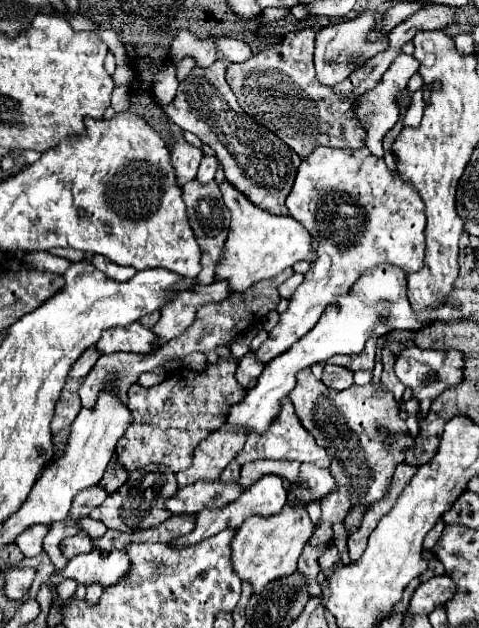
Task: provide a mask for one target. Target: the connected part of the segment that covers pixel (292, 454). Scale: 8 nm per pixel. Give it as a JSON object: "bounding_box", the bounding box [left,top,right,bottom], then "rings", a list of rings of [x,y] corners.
{"bounding_box":[237,399,331,467],"rings":[[[287,399],[283,401],[285,405],[281,407],[281,413],[279,417],[275,419],[273,427],[269,427],[269,431],[265,431],[263,435],[257,435],[257,433],[251,433],[247,437],[247,443],[245,447],[237,453],[237,461],[243,465],[243,463],[249,463],[249,461],[255,461],[255,459],[287,459],[287,461],[299,461],[299,463],[313,463],[317,467],[329,467],[331,459],[327,457],[325,449],[319,447],[315,443],[315,439],[305,431],[305,427],[301,425],[301,421],[297,419],[297,413],[295,413],[295,407],[293,403]]]}

